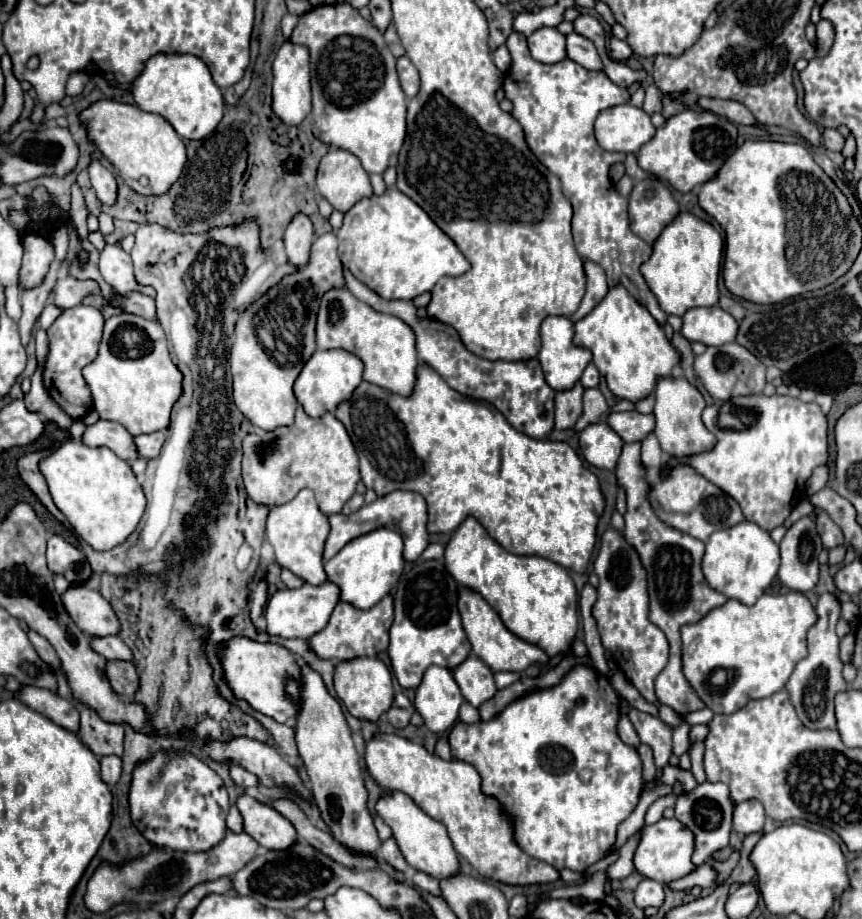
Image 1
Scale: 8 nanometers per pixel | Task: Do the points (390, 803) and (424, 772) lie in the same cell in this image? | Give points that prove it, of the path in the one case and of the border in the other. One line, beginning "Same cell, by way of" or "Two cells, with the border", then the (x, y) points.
Two cells, with the border (384, 791), (401, 791), (403, 794), (407, 794), (425, 814), (428, 814), (435, 820), (440, 820), (447, 827), (449, 838), (453, 841), (457, 851)

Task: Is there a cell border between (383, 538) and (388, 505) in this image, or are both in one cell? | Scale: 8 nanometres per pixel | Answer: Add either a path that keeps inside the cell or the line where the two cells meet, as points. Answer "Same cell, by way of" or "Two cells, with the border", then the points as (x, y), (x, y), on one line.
Two cells, with the border (324, 562), (328, 562), (333, 558), (353, 538), (358, 538), (379, 528), (390, 528), (399, 532), (403, 537), (403, 560), (406, 565)

